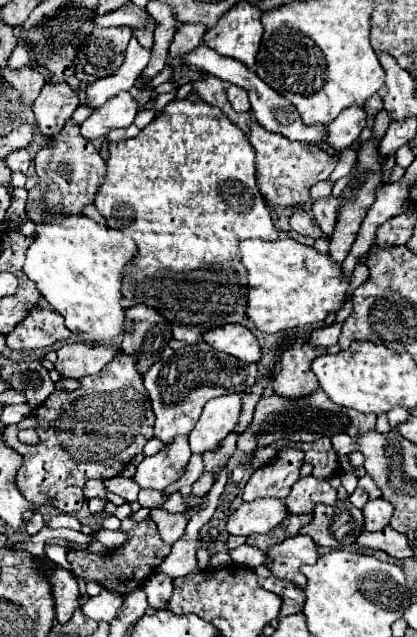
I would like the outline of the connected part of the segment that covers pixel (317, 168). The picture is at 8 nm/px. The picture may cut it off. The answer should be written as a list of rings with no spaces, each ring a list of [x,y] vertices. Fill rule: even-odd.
[[[256,120],[250,122],[250,144],[256,150],[258,188],[266,202],[280,206],[298,206],[308,202],[310,194],[306,192],[316,182],[326,180],[340,162],[338,154],[328,154],[318,146],[310,146],[308,142],[290,142],[288,138],[282,138],[282,134],[264,130]]]

